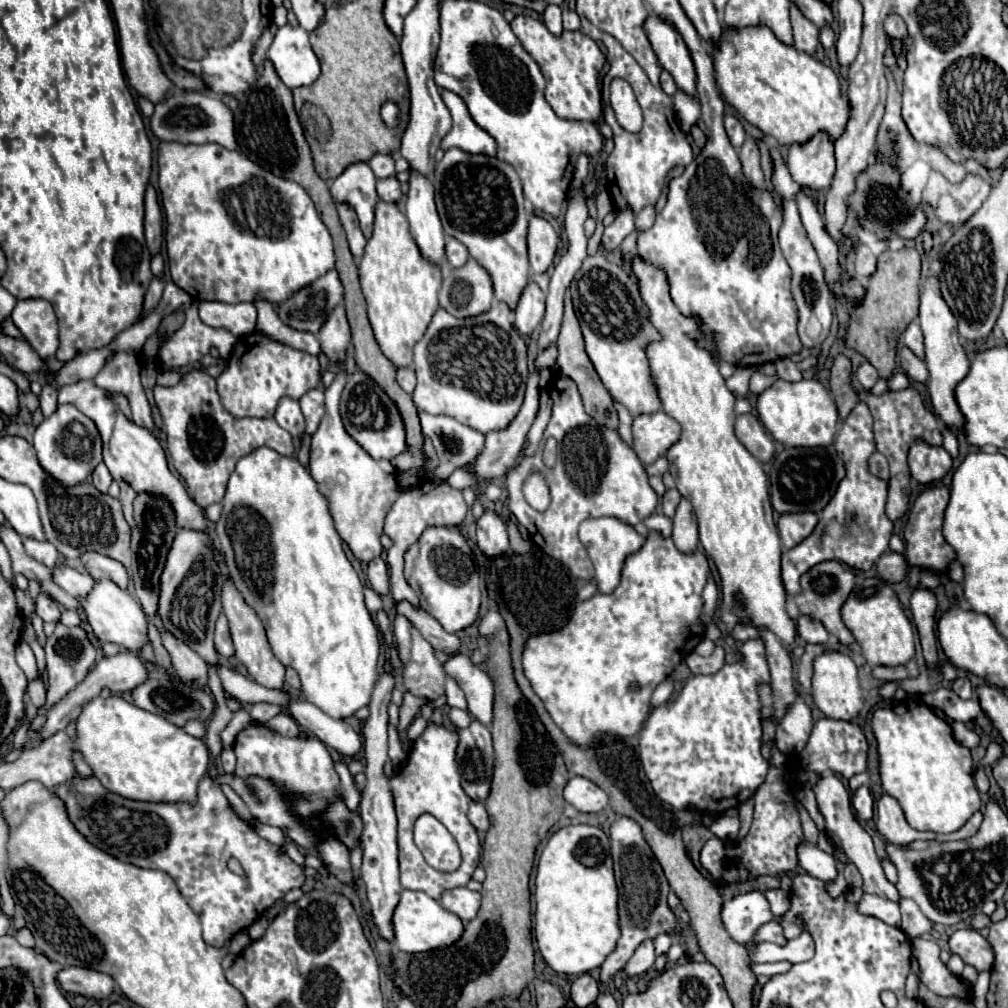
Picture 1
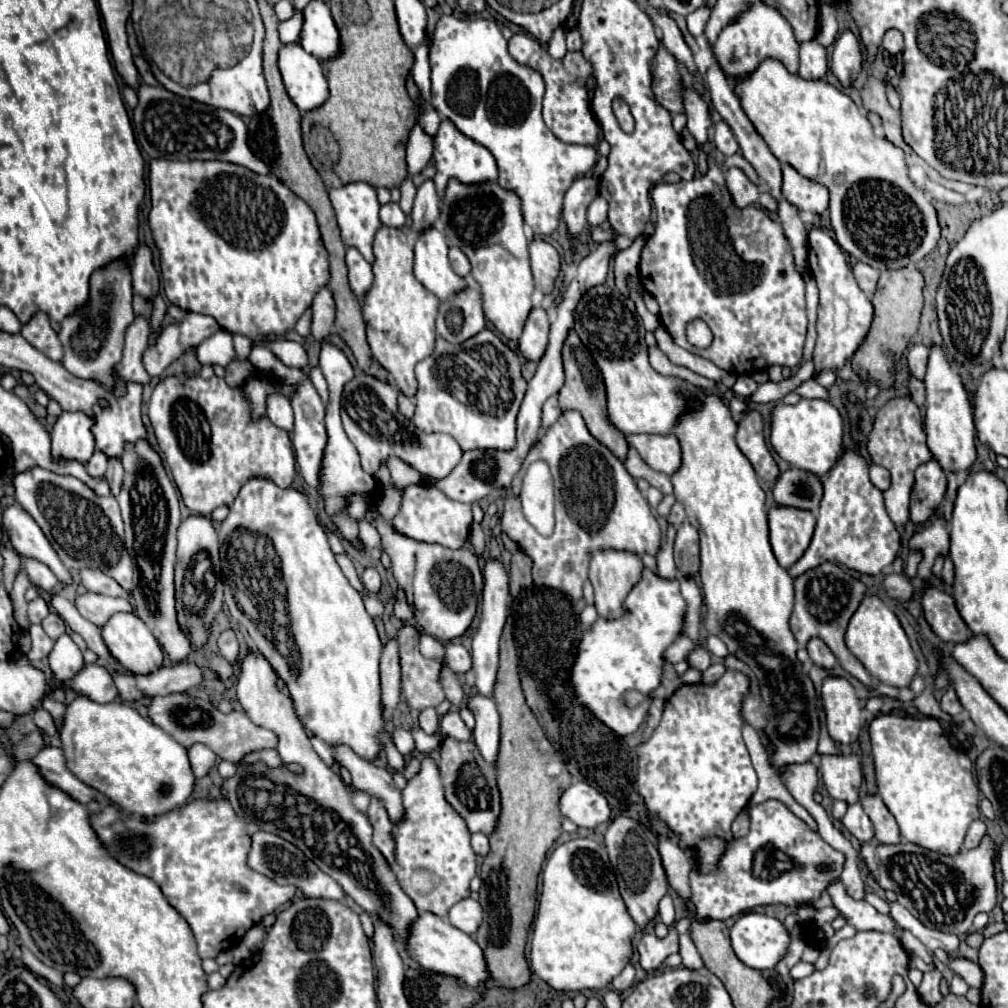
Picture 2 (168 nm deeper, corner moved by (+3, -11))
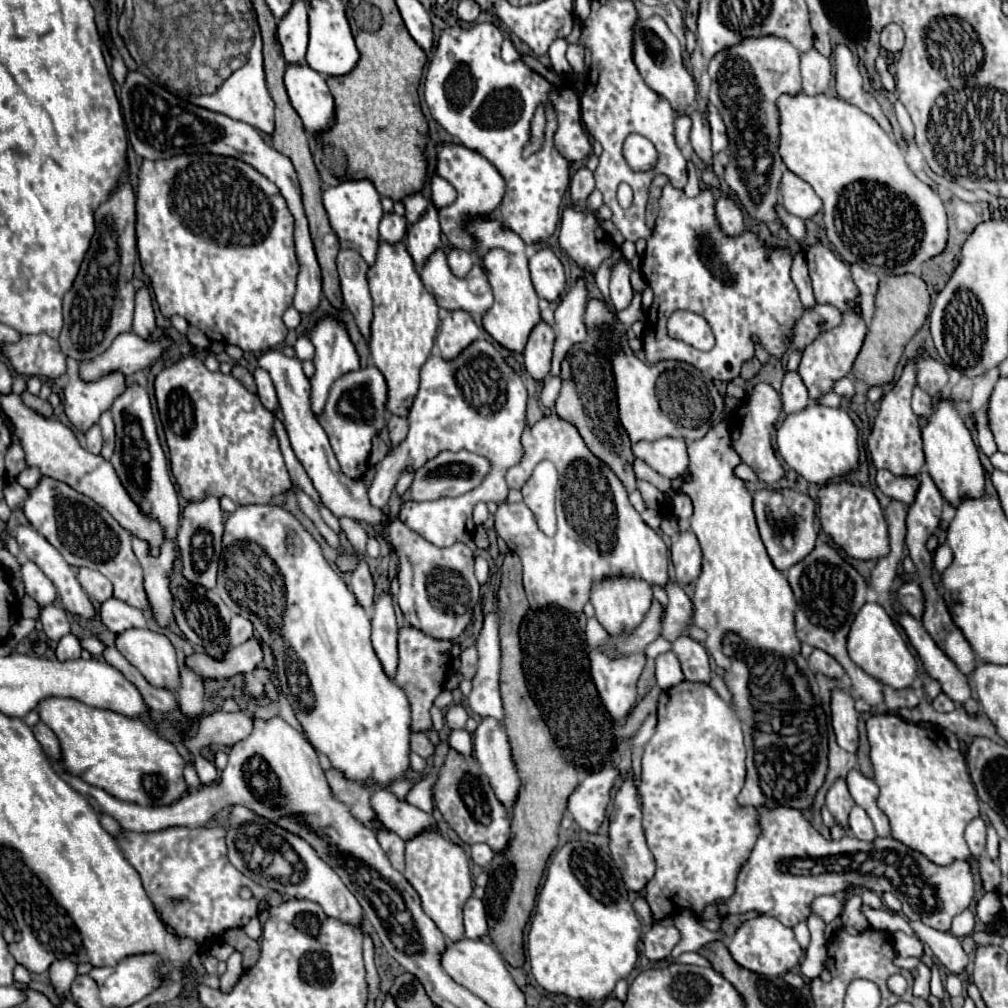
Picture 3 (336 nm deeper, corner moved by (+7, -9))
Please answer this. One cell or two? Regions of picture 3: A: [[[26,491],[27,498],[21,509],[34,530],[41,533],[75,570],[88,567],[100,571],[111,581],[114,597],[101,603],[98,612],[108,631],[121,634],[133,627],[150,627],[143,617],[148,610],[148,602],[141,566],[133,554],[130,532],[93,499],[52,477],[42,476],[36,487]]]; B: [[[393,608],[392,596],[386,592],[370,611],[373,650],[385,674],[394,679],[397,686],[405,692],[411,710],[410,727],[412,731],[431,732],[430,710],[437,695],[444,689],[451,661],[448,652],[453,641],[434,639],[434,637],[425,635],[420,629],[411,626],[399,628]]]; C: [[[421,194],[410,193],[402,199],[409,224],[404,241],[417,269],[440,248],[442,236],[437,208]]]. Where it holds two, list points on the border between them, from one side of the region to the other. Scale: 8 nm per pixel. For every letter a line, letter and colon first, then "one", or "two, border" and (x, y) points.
A: two, border (114, 597), (120, 598), (132, 606), (145, 611)
B: two, border (400, 628), (397, 632), (397, 668), (394, 678)
C: two, border (428, 200), (418, 218), (409, 225)

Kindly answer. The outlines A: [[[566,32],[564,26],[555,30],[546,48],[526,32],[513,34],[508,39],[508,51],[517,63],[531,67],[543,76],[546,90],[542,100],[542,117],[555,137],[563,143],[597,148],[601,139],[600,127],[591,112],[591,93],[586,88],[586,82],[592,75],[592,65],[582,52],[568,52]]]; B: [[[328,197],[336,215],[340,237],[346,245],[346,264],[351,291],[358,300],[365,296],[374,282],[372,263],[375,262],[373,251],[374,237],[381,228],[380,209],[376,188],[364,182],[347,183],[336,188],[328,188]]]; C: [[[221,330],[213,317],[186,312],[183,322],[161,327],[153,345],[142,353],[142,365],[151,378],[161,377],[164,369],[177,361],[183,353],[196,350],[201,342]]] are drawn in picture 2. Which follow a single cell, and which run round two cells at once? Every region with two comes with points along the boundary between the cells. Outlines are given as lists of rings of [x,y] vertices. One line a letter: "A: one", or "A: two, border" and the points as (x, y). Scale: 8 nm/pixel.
A: two, border (545, 48), (545, 51), (551, 57), (557, 59), (567, 51)
B: two, border (346, 248), (352, 246), (371, 264)
C: one

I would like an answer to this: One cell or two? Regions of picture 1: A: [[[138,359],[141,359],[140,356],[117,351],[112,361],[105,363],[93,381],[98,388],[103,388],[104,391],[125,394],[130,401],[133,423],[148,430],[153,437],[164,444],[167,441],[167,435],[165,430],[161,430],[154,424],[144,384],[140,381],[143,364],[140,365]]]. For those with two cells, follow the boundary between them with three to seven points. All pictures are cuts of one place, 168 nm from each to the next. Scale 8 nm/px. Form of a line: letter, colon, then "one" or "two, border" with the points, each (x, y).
A: one

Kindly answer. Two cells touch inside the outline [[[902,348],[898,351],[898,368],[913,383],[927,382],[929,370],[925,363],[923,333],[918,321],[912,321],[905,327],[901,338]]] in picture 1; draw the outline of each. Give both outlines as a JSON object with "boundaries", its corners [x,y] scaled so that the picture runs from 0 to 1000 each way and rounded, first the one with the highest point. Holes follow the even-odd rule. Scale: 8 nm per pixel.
{"boundaries":[[[[905,318],[898,324],[894,335],[894,341],[903,345],[911,355],[918,356],[918,343],[916,341],[916,330],[911,318]]],[[[895,342],[891,348],[891,365],[901,373],[906,380],[920,379],[922,376],[922,367],[919,363],[918,356],[911,355],[903,345]]]]}

